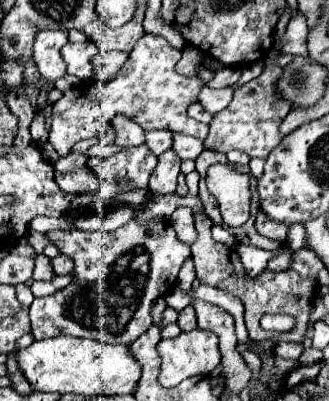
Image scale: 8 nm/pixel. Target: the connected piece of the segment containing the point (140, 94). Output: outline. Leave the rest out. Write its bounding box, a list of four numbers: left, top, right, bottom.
[49,34,209,156]

